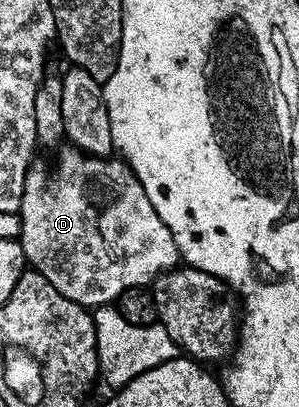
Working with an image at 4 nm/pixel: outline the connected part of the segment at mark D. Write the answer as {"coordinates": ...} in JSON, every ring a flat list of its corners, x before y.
{"coordinates":[[74,148,60,149,58,154,55,179,48,184,47,190,28,188,21,200,18,216,23,223,18,241,30,269,45,276,61,296,88,308,107,308,126,290,135,286,150,287,159,275,180,265,179,249,169,228,161,216,157,216,153,204,149,204,149,196,145,196,141,180,137,180,122,158,92,156]]}

